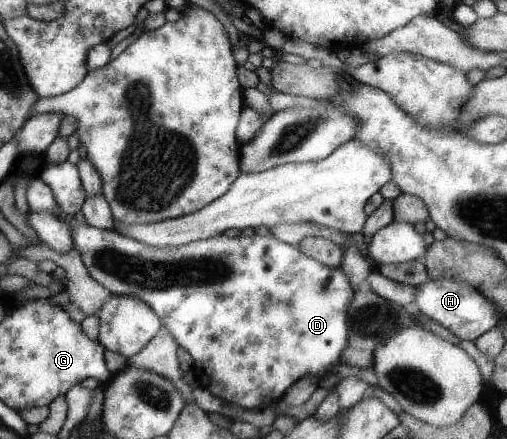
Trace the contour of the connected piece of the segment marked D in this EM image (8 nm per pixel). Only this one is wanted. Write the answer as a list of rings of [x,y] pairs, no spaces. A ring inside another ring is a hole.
[[[35,175],[29,180],[26,189],[27,201],[30,211],[41,213],[52,213],[64,219],[66,224],[69,224],[72,231],[73,246],[80,253],[83,263],[86,265],[88,272],[94,280],[97,280],[104,288],[107,288],[113,295],[122,295],[134,297],[145,302],[156,314],[161,318],[163,327],[168,329],[172,338],[182,346],[195,362],[197,371],[197,379],[201,382],[200,386],[203,389],[209,390],[214,396],[237,402],[240,406],[246,409],[264,408],[274,406],[286,396],[286,390],[294,384],[302,376],[307,374],[316,375],[318,379],[322,378],[329,368],[342,359],[342,354],[350,344],[350,334],[348,334],[348,310],[351,306],[352,299],[355,297],[355,288],[350,282],[350,276],[346,274],[340,267],[328,267],[320,261],[313,259],[311,256],[304,255],[297,245],[289,245],[288,243],[280,242],[266,232],[258,231],[252,238],[246,236],[227,237],[219,234],[207,239],[189,242],[187,245],[179,247],[155,247],[146,244],[145,242],[137,241],[136,239],[125,237],[114,231],[99,229],[88,224],[80,224],[74,219],[74,215],[69,215],[56,202],[51,186],[43,181],[38,175]]]

